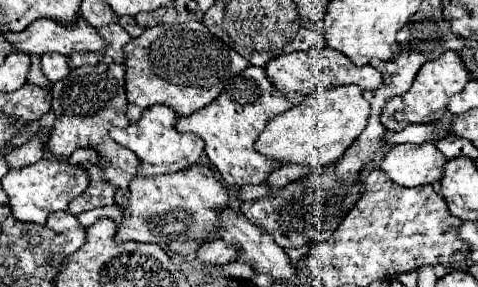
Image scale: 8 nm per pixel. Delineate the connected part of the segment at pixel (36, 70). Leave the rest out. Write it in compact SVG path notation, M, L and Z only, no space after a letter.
M31 55L31 70L28 74L28 82L43 87L51 88L52 84L41 72L41 57L39 55Z

